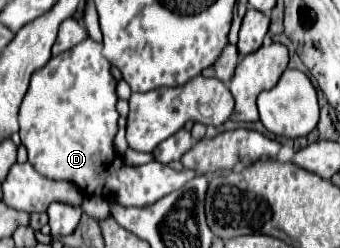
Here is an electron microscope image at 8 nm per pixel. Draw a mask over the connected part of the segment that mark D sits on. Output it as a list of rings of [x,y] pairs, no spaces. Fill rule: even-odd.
[[[87,37],[83,43],[71,47],[69,51],[63,51],[63,53],[51,57],[43,69],[37,69],[31,75],[29,91],[25,93],[25,99],[19,109],[21,143],[27,147],[29,163],[35,167],[35,171],[39,171],[41,175],[45,175],[49,179],[71,181],[87,195],[101,195],[101,197],[113,195],[117,203],[127,205],[127,207],[129,205],[135,205],[135,207],[151,205],[151,203],[159,201],[161,197],[165,197],[167,193],[183,187],[197,173],[191,169],[175,171],[169,165],[163,165],[157,161],[151,161],[151,163],[139,165],[139,167],[129,167],[115,153],[113,137],[117,133],[117,119],[119,119],[119,113],[115,109],[117,81],[111,77],[111,73],[109,73],[111,65],[107,63],[107,59],[103,59],[101,49],[103,49],[101,43],[95,43]]]

